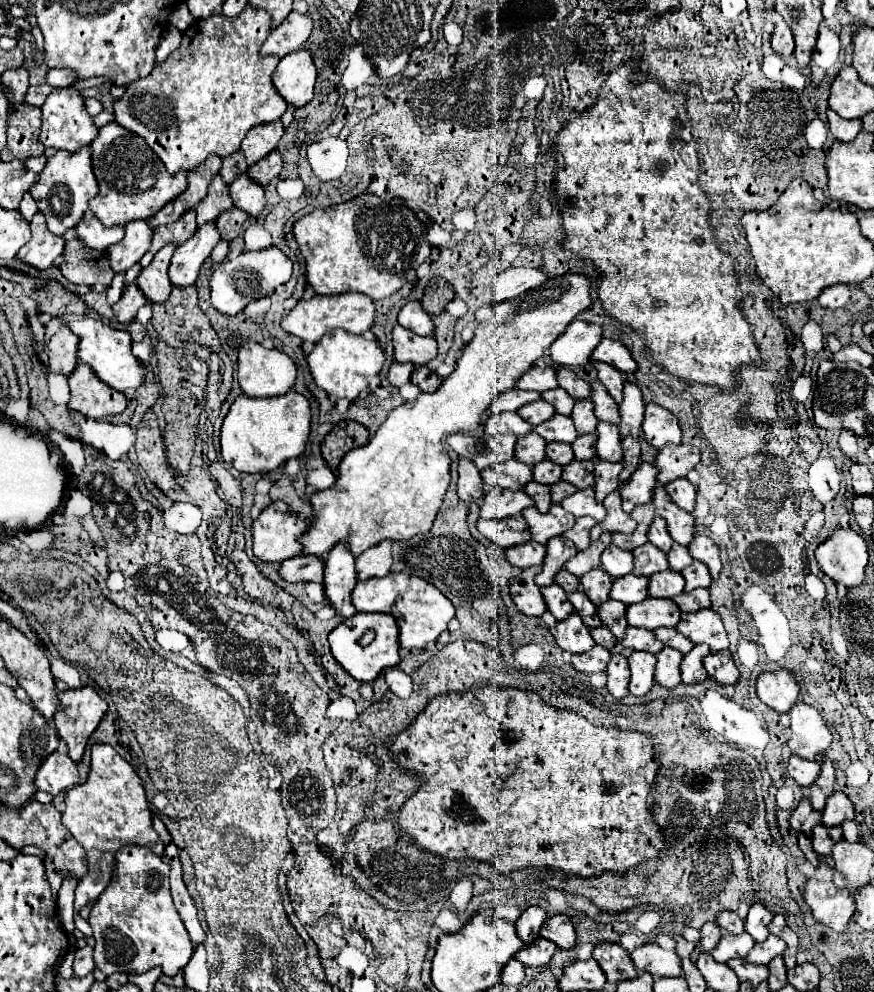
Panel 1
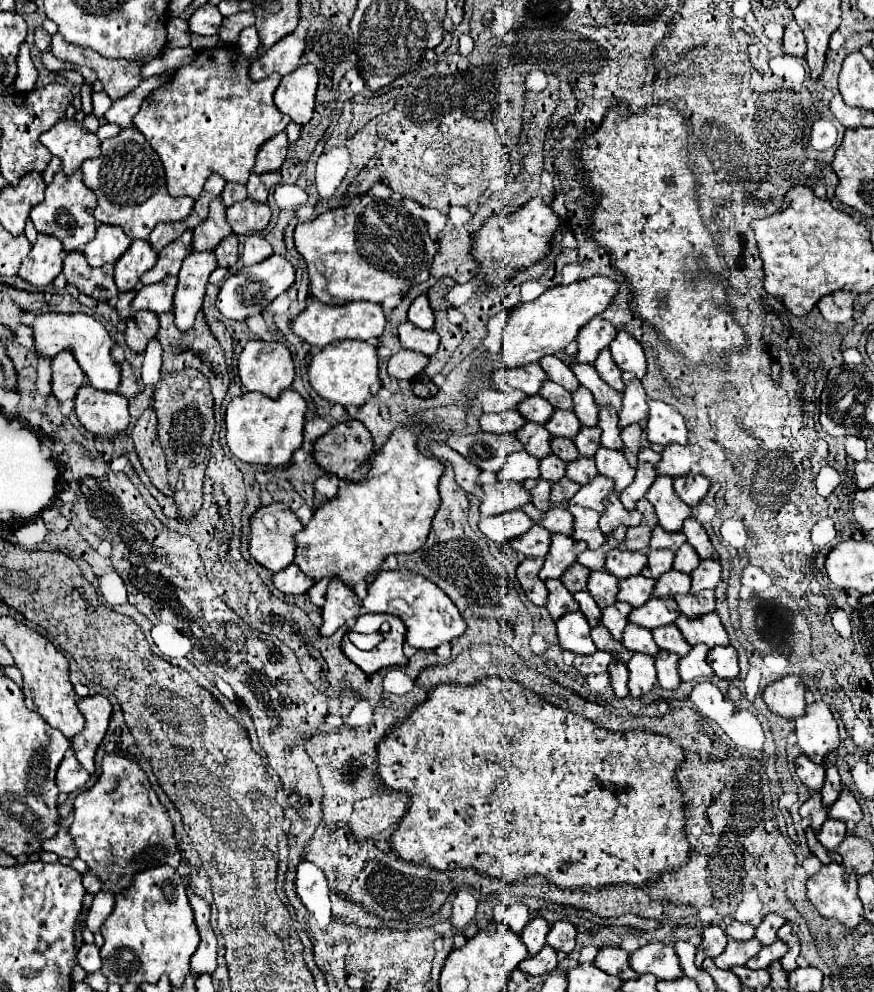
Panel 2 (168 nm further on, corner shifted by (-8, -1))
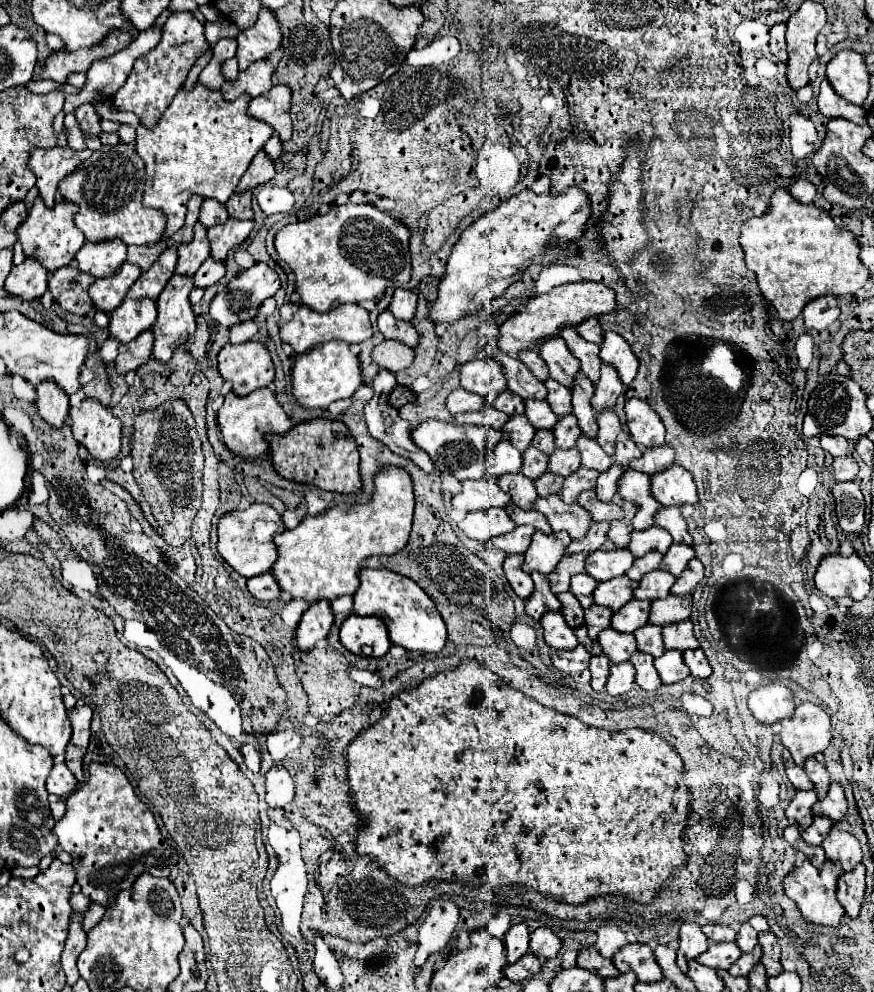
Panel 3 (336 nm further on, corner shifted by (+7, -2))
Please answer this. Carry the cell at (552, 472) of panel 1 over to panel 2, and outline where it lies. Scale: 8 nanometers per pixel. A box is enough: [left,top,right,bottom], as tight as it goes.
[539,453,565,483]

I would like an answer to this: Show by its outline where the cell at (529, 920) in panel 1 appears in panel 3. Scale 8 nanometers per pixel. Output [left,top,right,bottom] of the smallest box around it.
[504,924,530,964]

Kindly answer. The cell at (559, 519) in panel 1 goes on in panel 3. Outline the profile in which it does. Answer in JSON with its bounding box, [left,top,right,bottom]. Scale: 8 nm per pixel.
[506,504,552,534]

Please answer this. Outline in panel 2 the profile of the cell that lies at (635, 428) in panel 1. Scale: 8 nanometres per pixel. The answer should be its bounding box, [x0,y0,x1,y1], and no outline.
[619,373,647,427]

